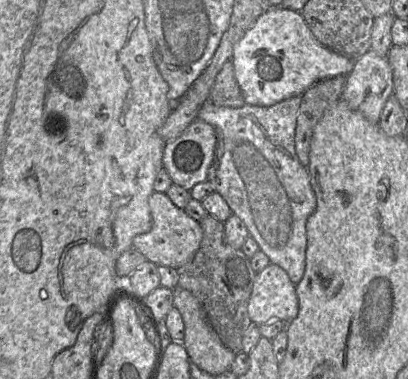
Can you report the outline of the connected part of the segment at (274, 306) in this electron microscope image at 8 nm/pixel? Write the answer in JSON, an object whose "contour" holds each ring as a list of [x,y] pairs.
{"contour":[[[270,262],[256,274],[247,310],[250,320],[256,325],[271,319],[288,323],[297,316],[296,285],[285,270]]]}

